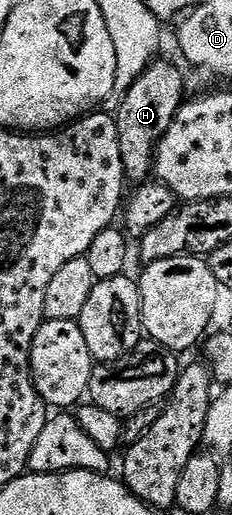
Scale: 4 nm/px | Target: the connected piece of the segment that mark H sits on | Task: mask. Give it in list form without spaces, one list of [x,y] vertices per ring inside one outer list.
[[[156,60],[149,68],[145,68],[145,72],[141,72],[141,76],[137,76],[137,80],[133,80],[133,88],[125,92],[125,100],[121,100],[118,112],[113,115],[117,124],[117,140],[121,144],[121,164],[128,183],[142,184],[148,181],[155,164],[155,150],[159,147],[159,141],[165,132],[169,132],[169,124],[173,124],[184,101],[183,74],[171,62]]]

